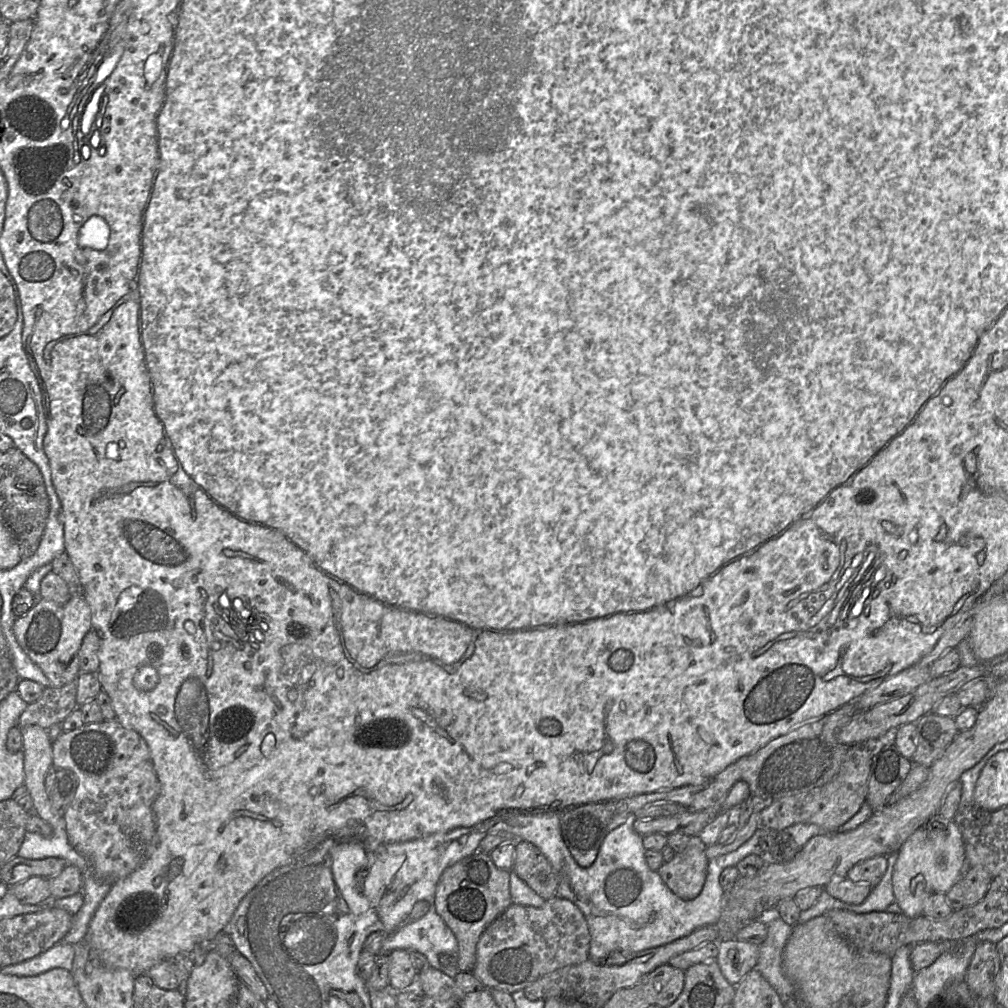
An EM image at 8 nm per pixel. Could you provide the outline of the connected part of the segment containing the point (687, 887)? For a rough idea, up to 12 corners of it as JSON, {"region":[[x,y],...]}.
{"region":[[695,841],[657,872],[675,895],[703,889],[708,863]]}

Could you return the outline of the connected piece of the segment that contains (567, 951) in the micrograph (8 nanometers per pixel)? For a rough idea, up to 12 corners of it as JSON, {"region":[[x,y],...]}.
{"region":[[555,896],[512,904],[471,973],[511,994],[589,959],[583,913]]}

